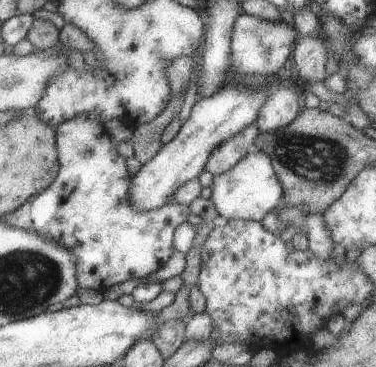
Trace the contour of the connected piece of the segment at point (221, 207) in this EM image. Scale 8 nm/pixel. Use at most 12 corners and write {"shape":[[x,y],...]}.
{"shape":[[248,153],[212,177],[211,201],[228,220],[260,222],[281,207],[268,155]]}

